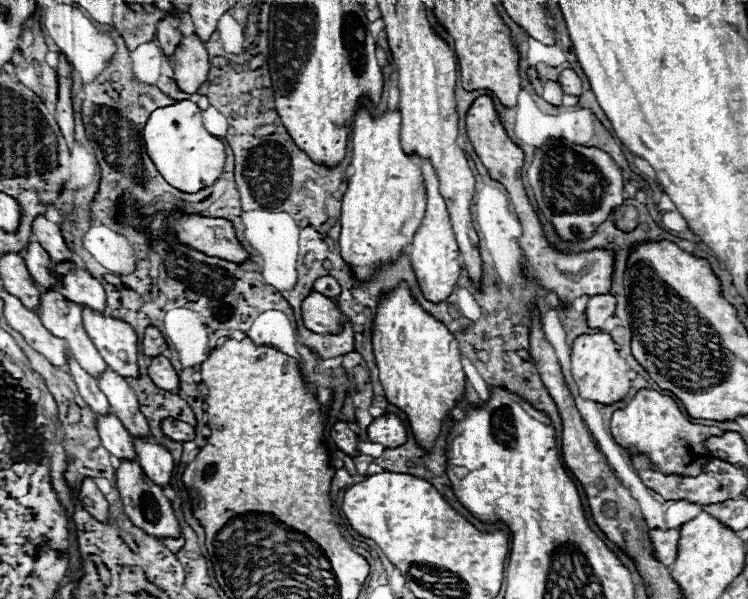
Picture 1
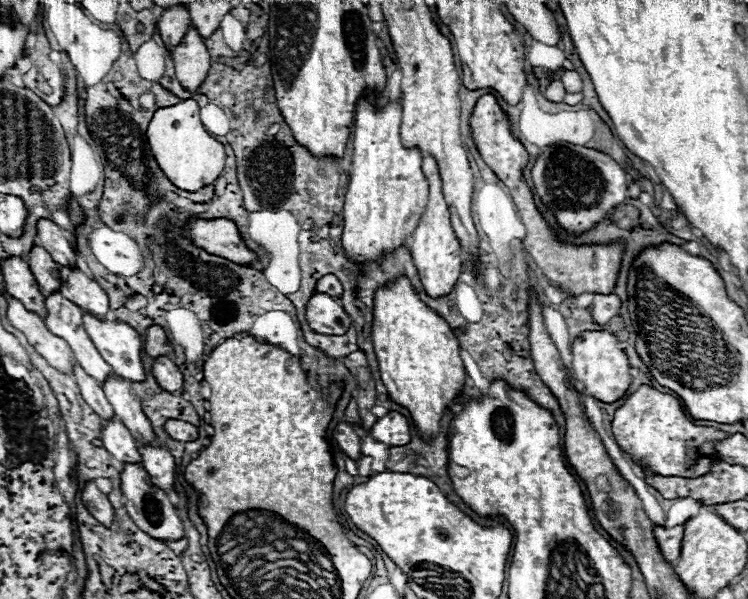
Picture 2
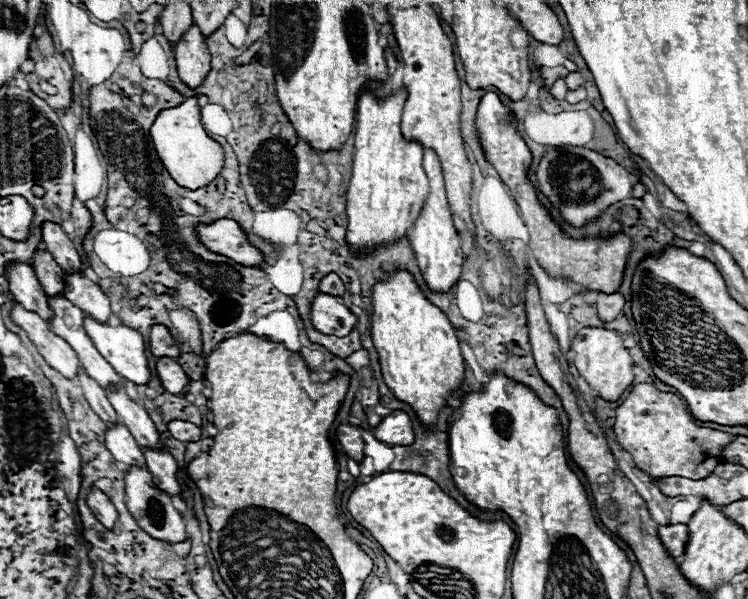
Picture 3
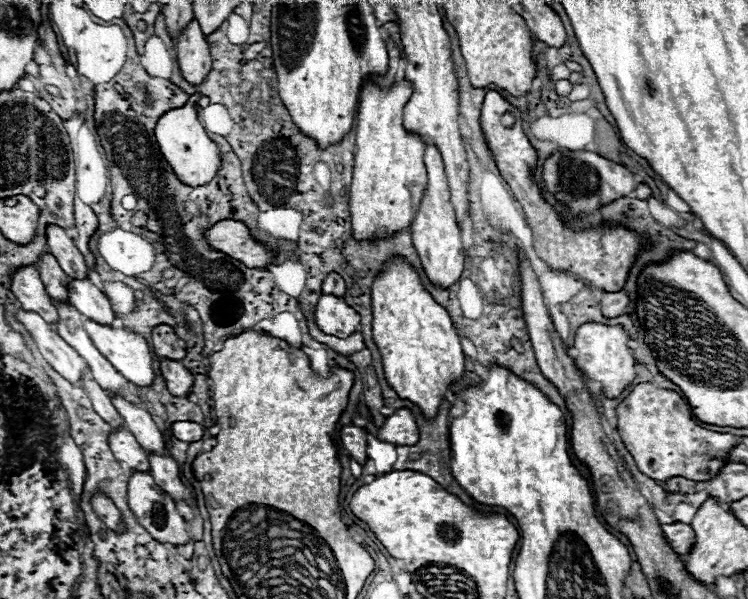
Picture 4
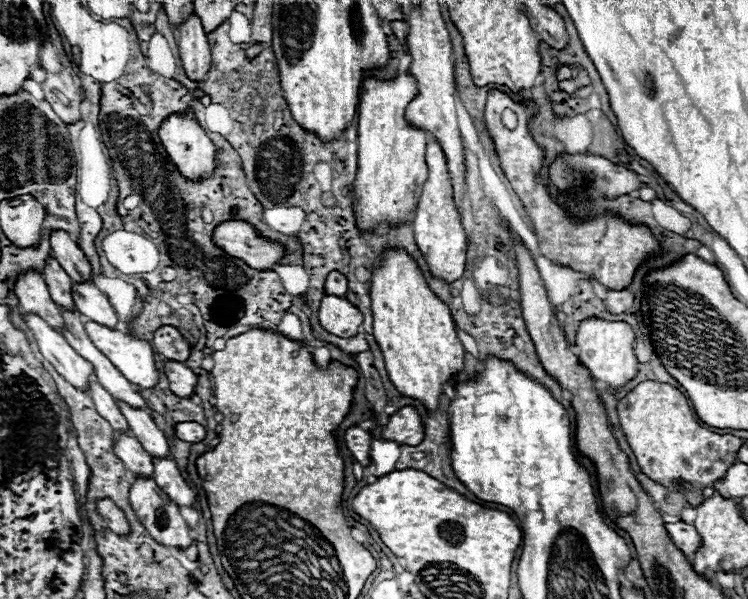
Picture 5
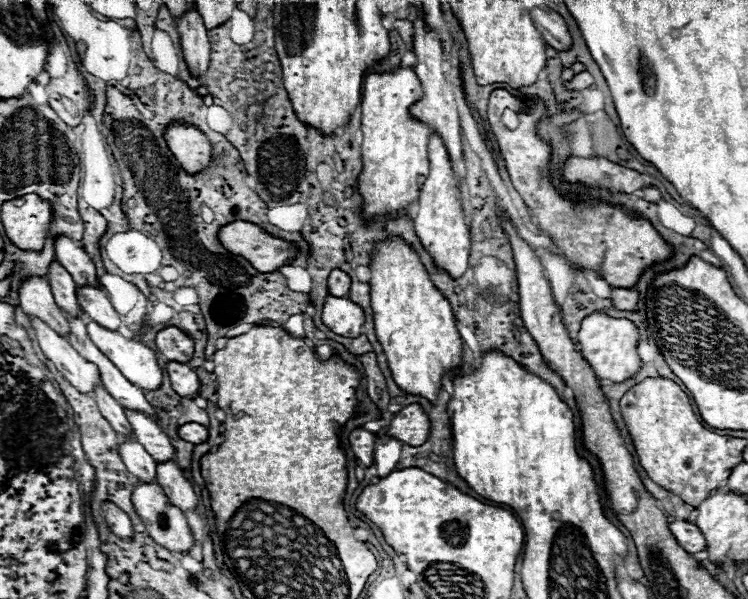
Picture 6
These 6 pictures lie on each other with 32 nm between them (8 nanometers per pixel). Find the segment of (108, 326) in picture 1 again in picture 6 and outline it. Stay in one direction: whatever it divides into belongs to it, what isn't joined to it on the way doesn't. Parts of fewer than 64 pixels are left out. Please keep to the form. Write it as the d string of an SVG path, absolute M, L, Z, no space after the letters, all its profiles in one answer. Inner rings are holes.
M90 322L88 336L98 350L104 350L112 364L142 390L158 390L162 386L162 368L156 360L156 352L144 346L140 340L128 340L120 332L112 332L96 322Z

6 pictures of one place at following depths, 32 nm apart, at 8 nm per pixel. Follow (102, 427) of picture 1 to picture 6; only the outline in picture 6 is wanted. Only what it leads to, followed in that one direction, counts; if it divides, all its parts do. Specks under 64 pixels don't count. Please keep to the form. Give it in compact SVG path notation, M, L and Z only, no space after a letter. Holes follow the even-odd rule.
M124 440L120 444L120 456L134 478L140 482L156 482L156 462L136 440Z

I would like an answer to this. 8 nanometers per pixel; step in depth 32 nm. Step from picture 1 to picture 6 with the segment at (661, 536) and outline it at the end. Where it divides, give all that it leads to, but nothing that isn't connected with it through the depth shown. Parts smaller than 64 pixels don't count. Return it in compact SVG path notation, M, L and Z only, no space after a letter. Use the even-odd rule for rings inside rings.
M676 520L670 524L670 530L680 542L680 546L684 546L684 550L688 550L690 554L706 550L706 538L696 524L690 524L686 520Z

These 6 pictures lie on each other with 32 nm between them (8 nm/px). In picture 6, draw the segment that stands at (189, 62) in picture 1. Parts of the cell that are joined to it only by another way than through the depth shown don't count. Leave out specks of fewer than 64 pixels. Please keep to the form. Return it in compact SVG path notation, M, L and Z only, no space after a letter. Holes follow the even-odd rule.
M196 6L188 10L178 20L178 34L182 40L182 52L184 60L192 74L204 74L210 62L210 42L208 42L208 30L204 26L204 20Z

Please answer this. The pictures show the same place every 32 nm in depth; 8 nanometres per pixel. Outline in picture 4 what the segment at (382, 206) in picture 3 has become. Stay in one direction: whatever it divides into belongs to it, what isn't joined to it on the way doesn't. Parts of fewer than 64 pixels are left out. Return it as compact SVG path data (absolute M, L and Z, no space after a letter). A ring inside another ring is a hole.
M406 78L390 88L374 82L362 86L356 114L356 164L350 184L350 214L356 240L372 238L382 228L386 228L386 234L408 228L418 212L428 172L424 166L424 138L406 132L402 120L412 92L412 82Z

